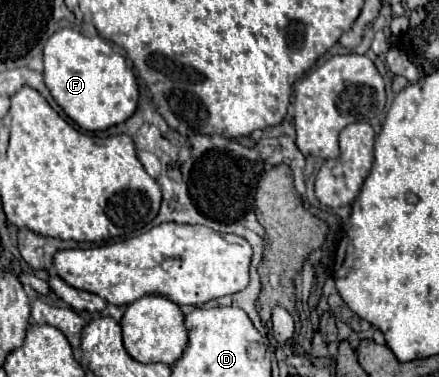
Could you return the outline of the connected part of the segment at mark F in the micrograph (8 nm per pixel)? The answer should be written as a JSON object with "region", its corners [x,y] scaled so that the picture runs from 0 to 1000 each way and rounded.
{"region":[[[159,72],[128,82],[100,125],[100,215],[146,300],[196,347],[282,326],[314,284],[310,204],[278,141],[232,98],[196,98]]]}

